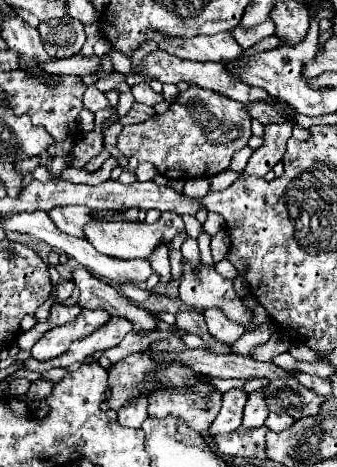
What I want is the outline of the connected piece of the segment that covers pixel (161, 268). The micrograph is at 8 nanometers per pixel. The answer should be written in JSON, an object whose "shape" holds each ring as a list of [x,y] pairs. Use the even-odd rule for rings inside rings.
{"shape":[[[161,244],[157,248],[157,252],[153,252],[149,256],[149,262],[151,262],[151,268],[153,272],[157,272],[161,276],[161,284],[167,284],[171,280],[171,274],[169,274],[169,250],[167,250],[167,244]]]}

